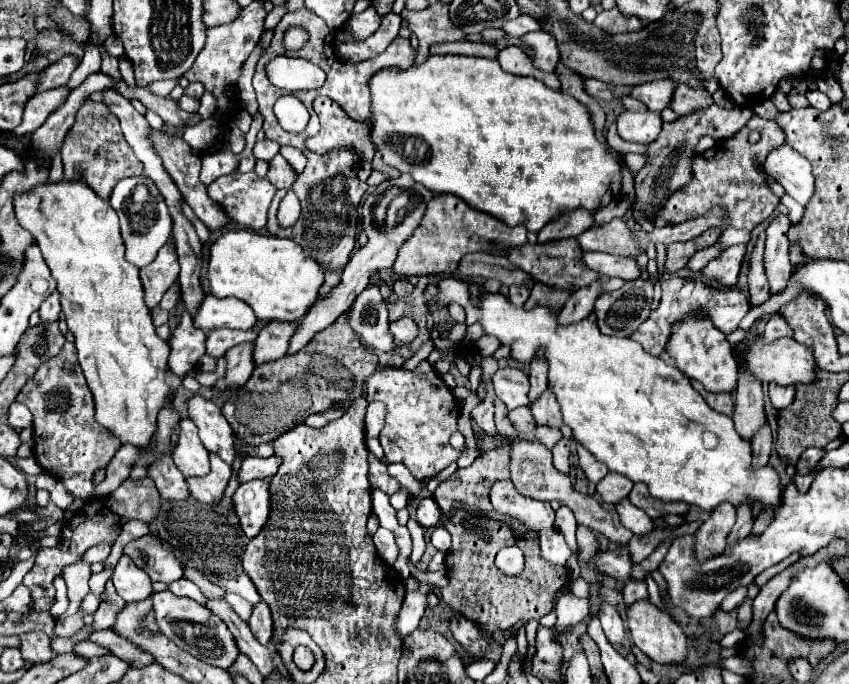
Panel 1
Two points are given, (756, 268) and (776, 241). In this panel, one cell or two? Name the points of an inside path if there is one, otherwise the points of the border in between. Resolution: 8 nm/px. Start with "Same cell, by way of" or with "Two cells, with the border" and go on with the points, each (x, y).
Two cells, with the border (765, 232), (766, 241), (764, 264), (765, 271), (769, 280), (770, 292), (772, 294)

